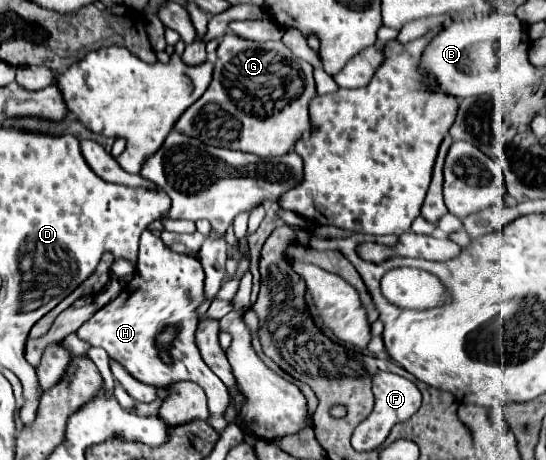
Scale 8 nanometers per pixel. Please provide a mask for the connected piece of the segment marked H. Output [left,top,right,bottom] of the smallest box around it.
[77,231,229,433]

